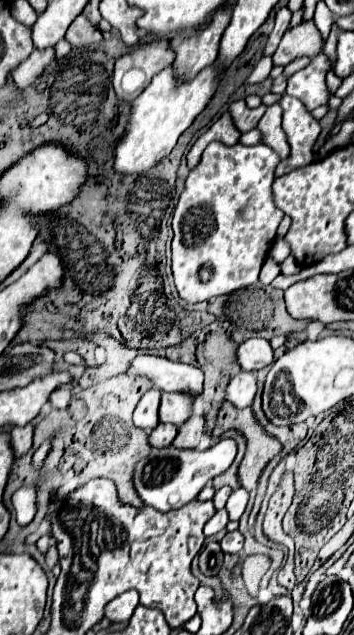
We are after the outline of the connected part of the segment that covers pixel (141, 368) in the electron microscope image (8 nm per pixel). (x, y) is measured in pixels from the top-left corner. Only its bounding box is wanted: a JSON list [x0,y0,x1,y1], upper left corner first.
[128,354,204,394]

